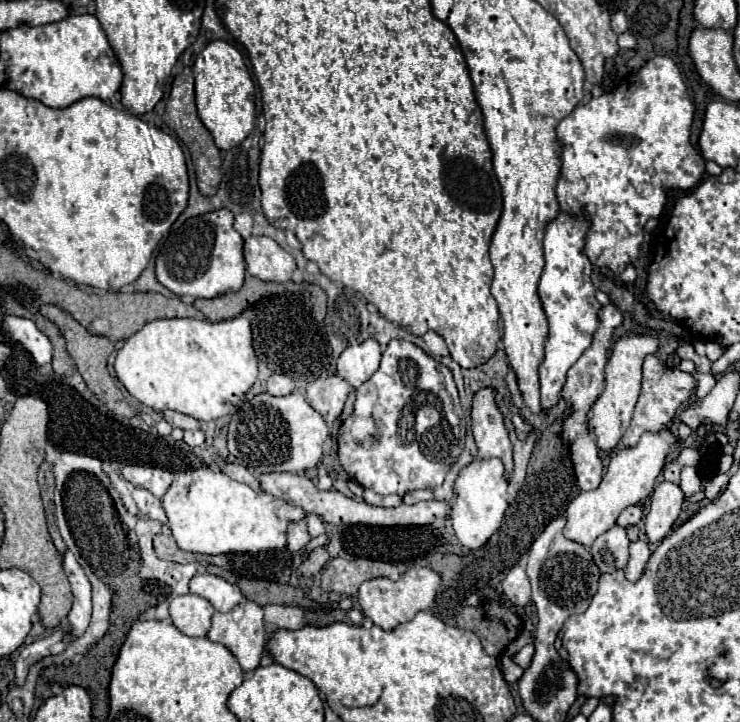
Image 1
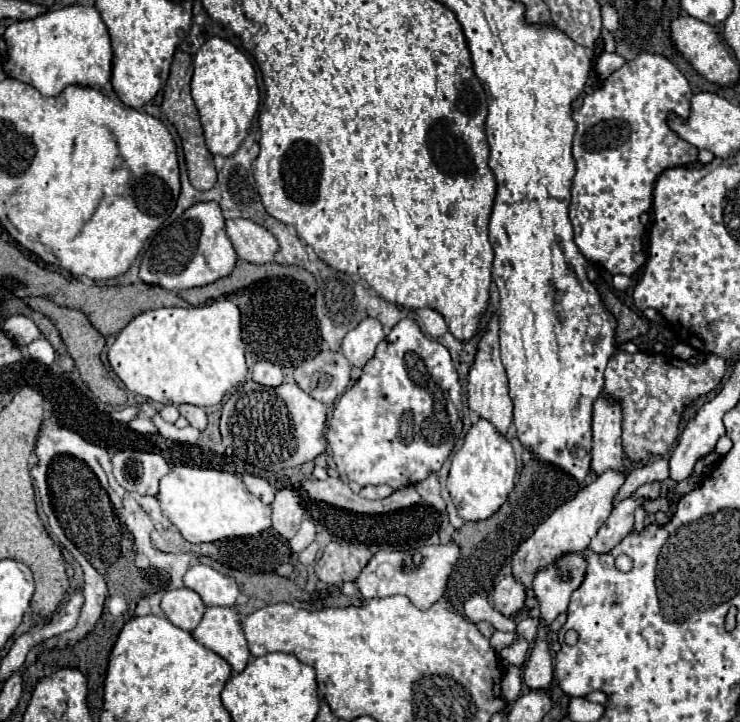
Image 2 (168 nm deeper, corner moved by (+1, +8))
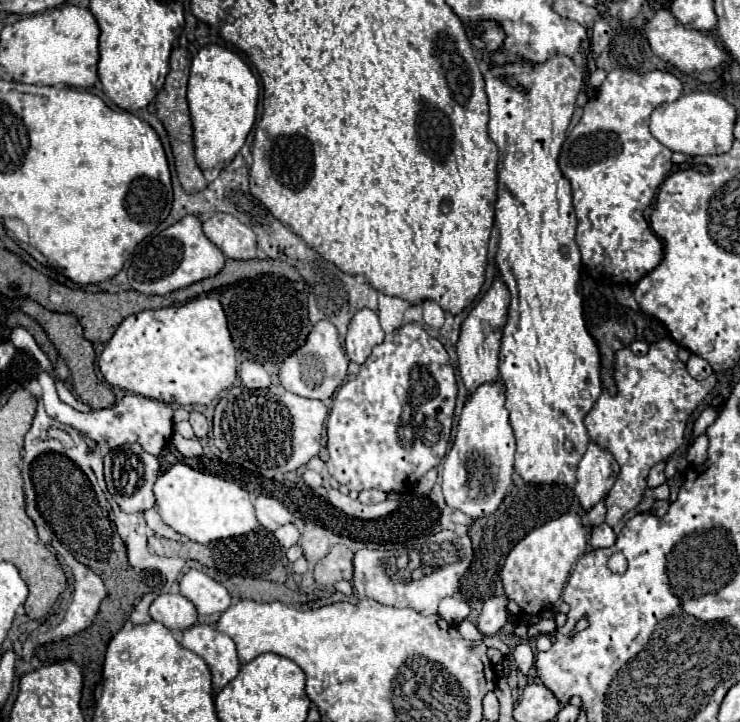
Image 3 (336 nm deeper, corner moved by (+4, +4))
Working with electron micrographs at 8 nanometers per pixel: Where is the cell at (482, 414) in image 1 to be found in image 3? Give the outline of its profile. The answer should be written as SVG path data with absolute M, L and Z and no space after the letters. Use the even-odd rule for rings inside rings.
M494 276L494 282L490 290L482 296L482 300L470 310L468 318L462 322L460 336L456 342L456 352L458 352L458 370L460 376L472 394L480 384L498 380L498 354L500 354L500 338L502 330L508 320L508 304L510 304L510 292L506 284Z

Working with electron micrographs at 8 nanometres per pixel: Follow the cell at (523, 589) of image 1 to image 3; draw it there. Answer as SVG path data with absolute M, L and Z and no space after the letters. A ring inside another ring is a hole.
M496 596L496 598L486 600L484 608L482 608L480 616L478 616L476 628L482 634L494 636L506 624L506 604L508 604L506 596Z

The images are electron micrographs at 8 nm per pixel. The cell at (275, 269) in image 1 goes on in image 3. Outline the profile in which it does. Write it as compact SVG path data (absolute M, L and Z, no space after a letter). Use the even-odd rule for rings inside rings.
M216 212L202 220L202 230L206 238L224 252L226 258L256 258L256 236L238 218L224 212Z

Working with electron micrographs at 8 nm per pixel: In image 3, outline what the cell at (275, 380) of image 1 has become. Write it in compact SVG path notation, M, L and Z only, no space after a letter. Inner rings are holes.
M242 362L238 374L246 388L268 388L270 386L270 374L256 362Z

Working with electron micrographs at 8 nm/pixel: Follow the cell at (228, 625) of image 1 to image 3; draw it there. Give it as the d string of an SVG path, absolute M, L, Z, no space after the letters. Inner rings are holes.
M198 624L184 630L182 642L186 650L198 654L210 668L212 692L222 690L230 680L236 678L240 662L236 656L236 646L230 636L218 632L214 626Z

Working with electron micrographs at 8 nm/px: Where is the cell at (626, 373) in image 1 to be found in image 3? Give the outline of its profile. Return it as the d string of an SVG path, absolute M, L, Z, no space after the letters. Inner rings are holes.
M594 442L588 445L588 452L578 464L578 480L574 486L574 494L580 500L580 506L584 510L590 510L596 506L612 488L620 468L614 456Z

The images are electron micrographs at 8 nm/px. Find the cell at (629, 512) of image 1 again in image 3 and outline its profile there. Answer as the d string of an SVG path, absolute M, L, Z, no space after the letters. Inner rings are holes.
M658 462L652 470L650 470L650 476L648 476L648 486L660 486L666 482L666 476L664 476L664 466L666 462Z

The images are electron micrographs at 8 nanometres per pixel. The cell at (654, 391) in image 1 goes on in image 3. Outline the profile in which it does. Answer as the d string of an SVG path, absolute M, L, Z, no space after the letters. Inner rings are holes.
M666 338L650 344L648 354L636 356L628 346L614 354L614 380L618 394L600 394L590 414L584 418L586 430L602 450L610 452L620 464L620 474L608 492L606 504L606 524L616 526L620 518L634 510L648 488L646 476L650 468L662 460L668 460L676 448L684 442L684 428L692 412L714 388L716 378L694 380L686 364L676 356L676 342Z

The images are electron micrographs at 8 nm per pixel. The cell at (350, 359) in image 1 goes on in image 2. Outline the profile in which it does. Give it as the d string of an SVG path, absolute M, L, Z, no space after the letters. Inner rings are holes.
M365 318L357 328L353 328L345 338L341 352L349 360L351 366L363 368L375 354L377 344L385 338L383 326L375 318Z

